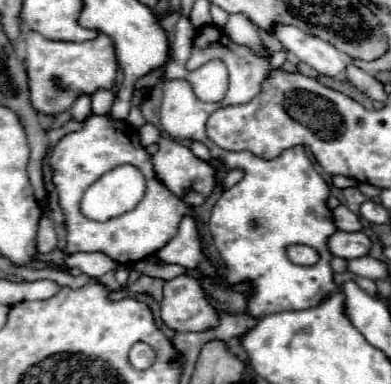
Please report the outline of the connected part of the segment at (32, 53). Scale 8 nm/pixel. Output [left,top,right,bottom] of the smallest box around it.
[26,31,118,115]

